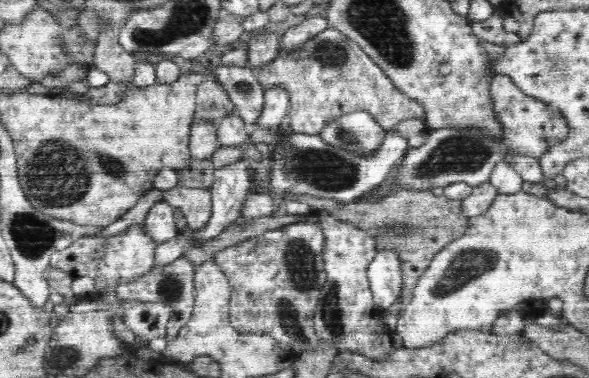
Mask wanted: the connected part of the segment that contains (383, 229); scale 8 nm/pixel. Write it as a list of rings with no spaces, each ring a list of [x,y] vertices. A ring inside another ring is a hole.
[[[400,189],[399,191],[380,202],[339,202],[296,195],[286,195],[285,198],[309,205],[312,211],[317,213],[326,211],[329,216],[357,226],[378,242],[377,248],[398,248],[403,270],[403,289],[400,290],[398,301],[402,303],[400,308],[403,311],[412,298],[416,283],[428,269],[434,255],[466,232],[469,218],[464,215],[460,200],[450,199],[445,195],[436,196],[431,190]]]

